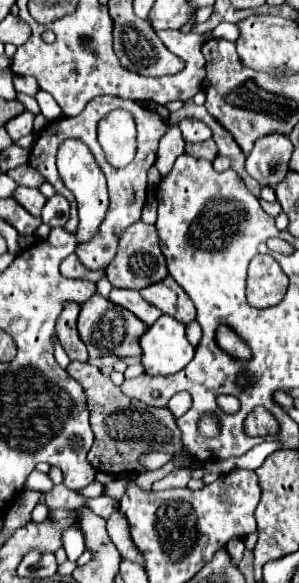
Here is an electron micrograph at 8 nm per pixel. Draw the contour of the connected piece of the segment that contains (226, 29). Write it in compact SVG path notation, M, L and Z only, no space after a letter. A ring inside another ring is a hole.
M222 22L213 29L213 38L235 42L240 36L237 24Z

